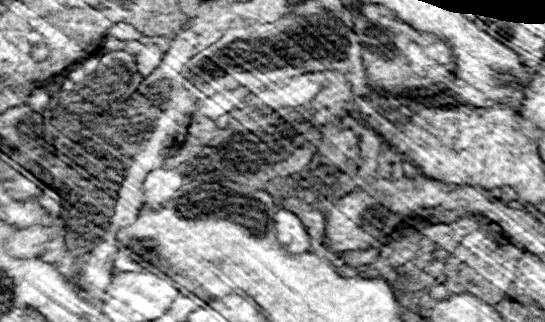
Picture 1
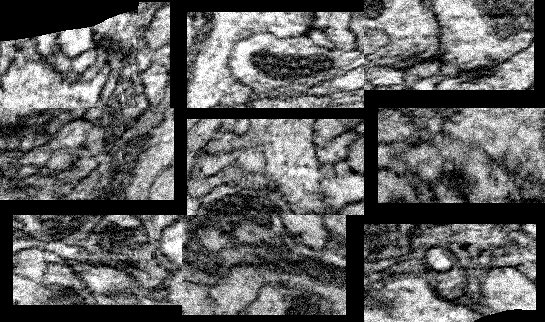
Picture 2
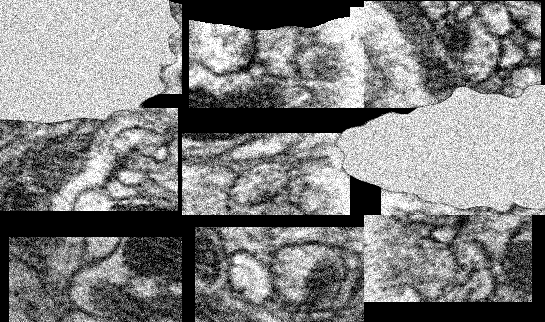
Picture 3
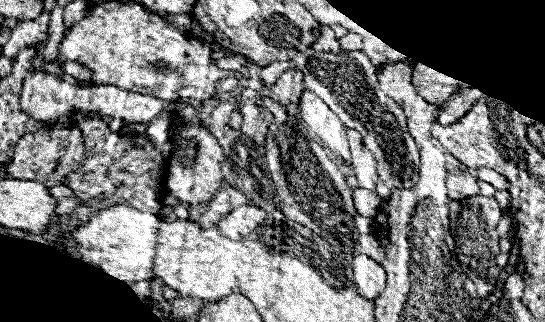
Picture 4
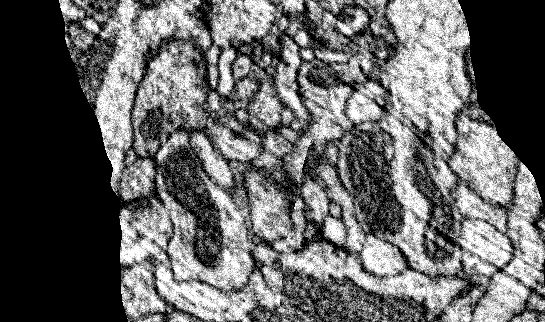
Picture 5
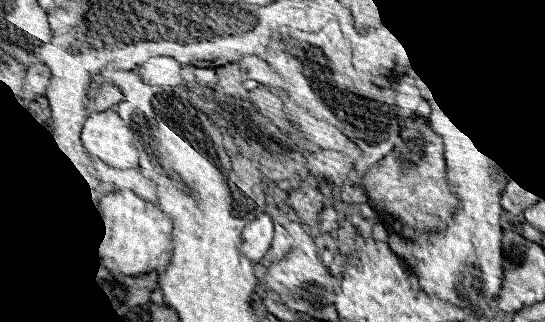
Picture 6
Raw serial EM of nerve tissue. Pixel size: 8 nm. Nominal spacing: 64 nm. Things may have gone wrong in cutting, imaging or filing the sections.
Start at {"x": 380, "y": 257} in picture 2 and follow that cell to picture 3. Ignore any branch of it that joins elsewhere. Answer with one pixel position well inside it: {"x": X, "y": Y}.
{"x": 304, "y": 274}

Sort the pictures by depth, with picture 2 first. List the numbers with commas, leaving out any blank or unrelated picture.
2, 3, 5, 6, 1, 4

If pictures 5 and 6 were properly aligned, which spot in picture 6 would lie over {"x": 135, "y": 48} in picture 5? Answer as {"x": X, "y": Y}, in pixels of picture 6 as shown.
{"x": 462, "y": 200}

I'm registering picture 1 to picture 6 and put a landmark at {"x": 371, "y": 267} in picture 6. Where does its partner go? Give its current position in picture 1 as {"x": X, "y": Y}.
{"x": 431, "y": 134}

